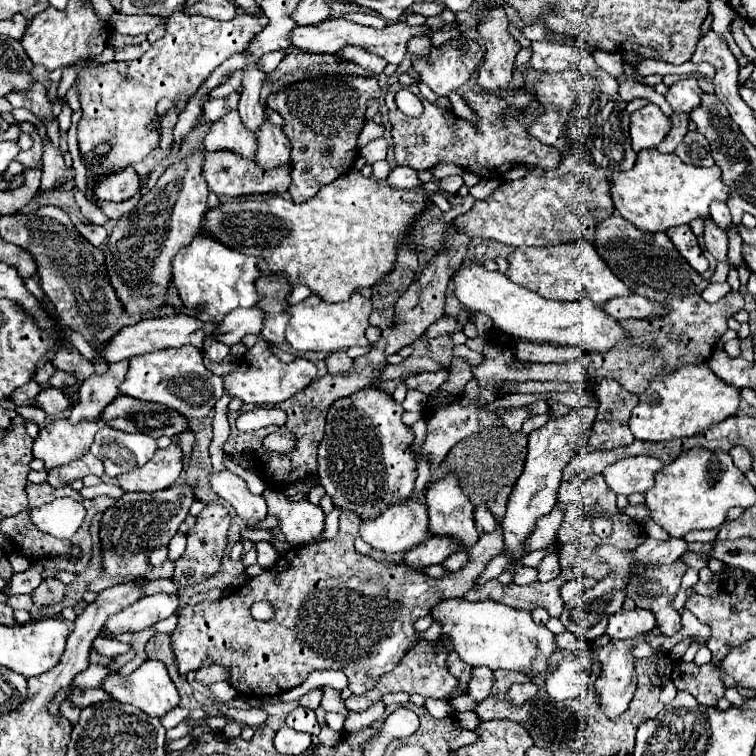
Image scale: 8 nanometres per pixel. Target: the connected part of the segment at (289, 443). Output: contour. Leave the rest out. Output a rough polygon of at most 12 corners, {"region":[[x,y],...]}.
{"region":[[286,428],[264,438],[264,448],[292,450],[296,440]]}

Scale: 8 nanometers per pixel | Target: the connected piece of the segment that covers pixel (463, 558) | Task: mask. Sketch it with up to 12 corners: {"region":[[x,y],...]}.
{"region":[[458,550],[444,564],[448,570],[456,572],[468,562],[468,552]]}

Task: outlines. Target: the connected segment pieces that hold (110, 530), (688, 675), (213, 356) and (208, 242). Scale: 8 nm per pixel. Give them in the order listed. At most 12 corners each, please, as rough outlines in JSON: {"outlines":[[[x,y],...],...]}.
{"outlines":[[[188,484],[126,492],[100,520],[102,574],[146,578]],[[684,662],[672,682],[700,704],[724,698],[724,662]],[[204,340],[204,352],[212,362],[224,360],[226,344]],[[202,230],[172,258],[204,322],[254,306],[258,264]]]}

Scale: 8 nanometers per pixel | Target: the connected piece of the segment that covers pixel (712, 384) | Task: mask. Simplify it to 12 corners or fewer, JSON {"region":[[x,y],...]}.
{"region":[[706,364],[656,376],[636,440],[688,438],[736,414],[738,388]]}

